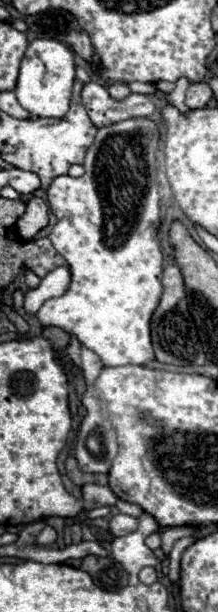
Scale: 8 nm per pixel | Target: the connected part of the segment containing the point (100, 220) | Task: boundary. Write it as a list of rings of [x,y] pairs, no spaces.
[[[129,118],[129,120],[117,122],[107,128],[99,128],[95,142],[91,144],[91,148],[87,150],[87,156],[85,156],[87,172],[81,178],[57,176],[51,182],[51,186],[47,188],[47,202],[51,206],[51,212],[59,218],[57,226],[49,234],[49,240],[55,246],[55,250],[67,260],[67,264],[71,268],[71,286],[63,296],[47,300],[41,306],[41,310],[37,312],[37,318],[45,326],[53,324],[53,326],[59,326],[77,336],[83,346],[87,346],[89,350],[95,350],[95,354],[101,358],[101,362],[109,362],[109,366],[149,364],[155,360],[155,352],[153,352],[153,344],[151,344],[151,312],[155,312],[155,308],[159,306],[159,300],[161,300],[161,272],[163,272],[163,254],[161,254],[161,246],[159,246],[159,238],[157,238],[157,226],[159,226],[159,188],[157,188],[157,176],[155,176],[157,144],[159,144],[159,128],[149,118]]]

